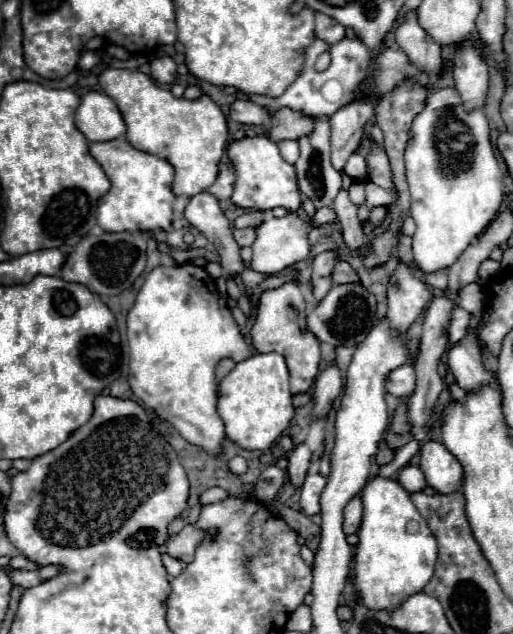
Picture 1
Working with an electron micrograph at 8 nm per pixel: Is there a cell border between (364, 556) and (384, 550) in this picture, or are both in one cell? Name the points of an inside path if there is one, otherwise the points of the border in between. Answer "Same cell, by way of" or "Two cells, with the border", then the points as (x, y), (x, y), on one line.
Same cell, by way of (375, 541)

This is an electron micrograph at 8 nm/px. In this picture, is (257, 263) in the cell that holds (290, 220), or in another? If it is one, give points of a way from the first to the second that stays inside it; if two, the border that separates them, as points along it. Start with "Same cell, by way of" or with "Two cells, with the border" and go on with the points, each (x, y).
Same cell, by way of (272, 240)

